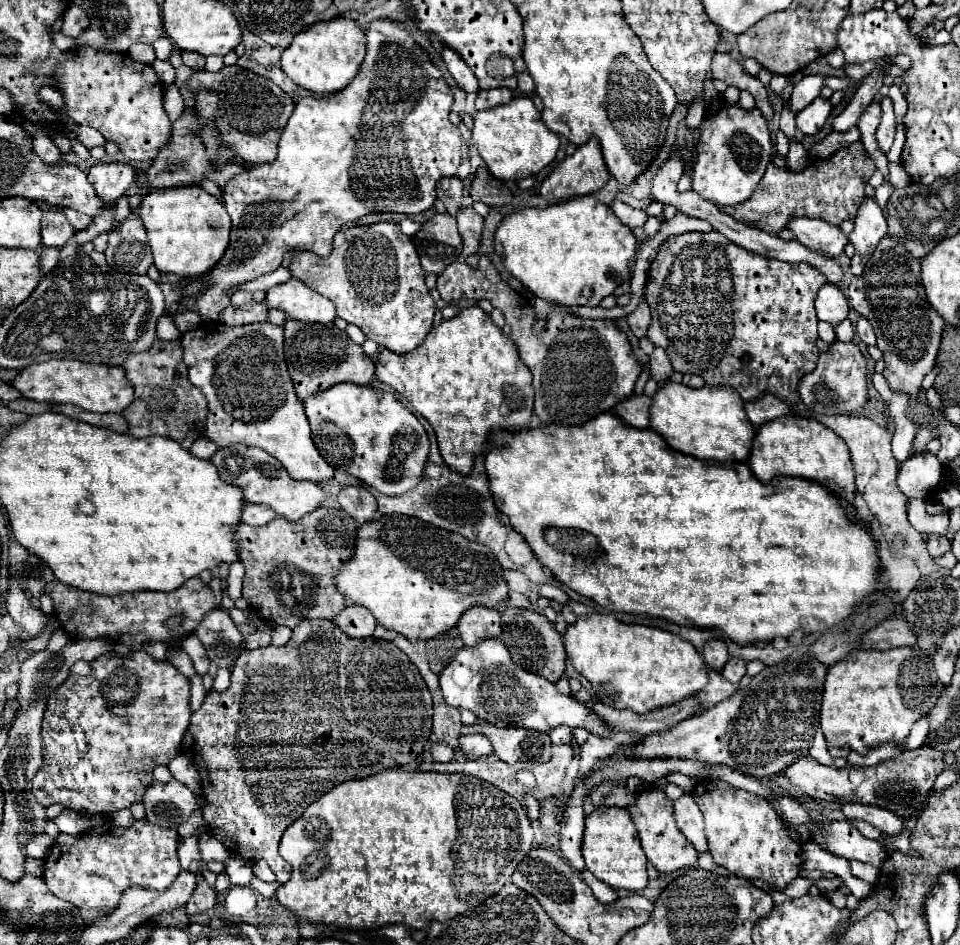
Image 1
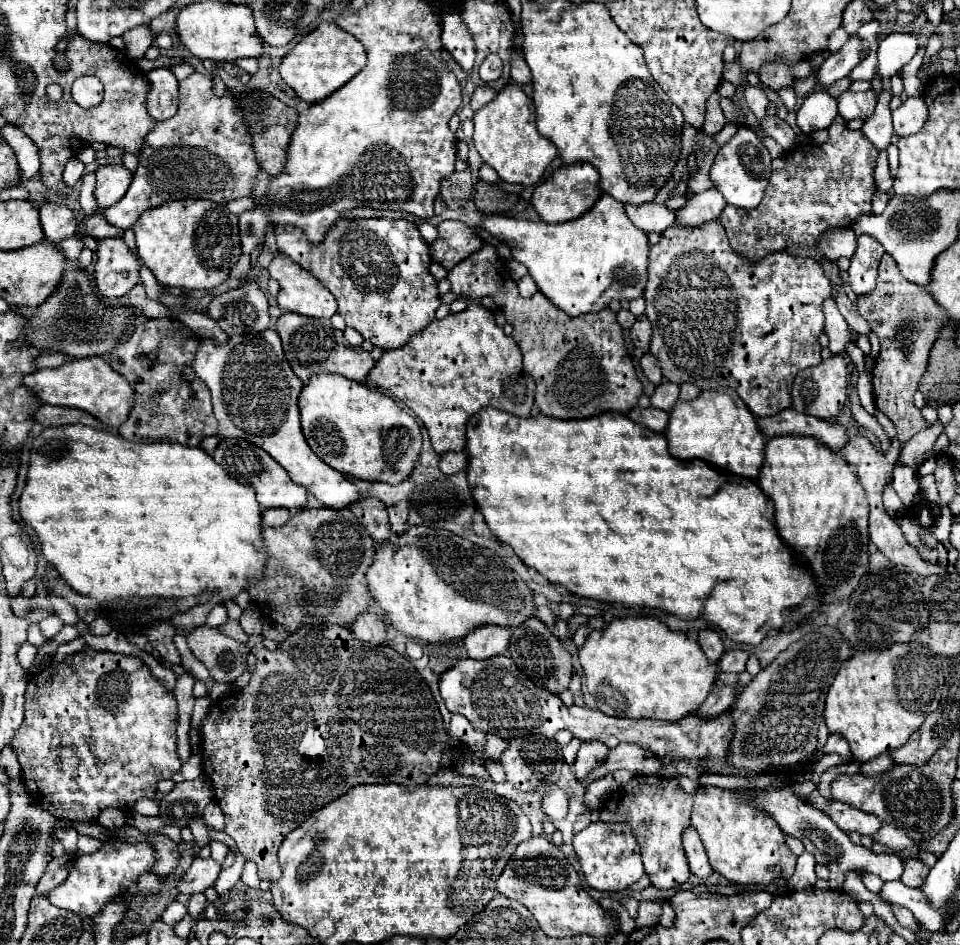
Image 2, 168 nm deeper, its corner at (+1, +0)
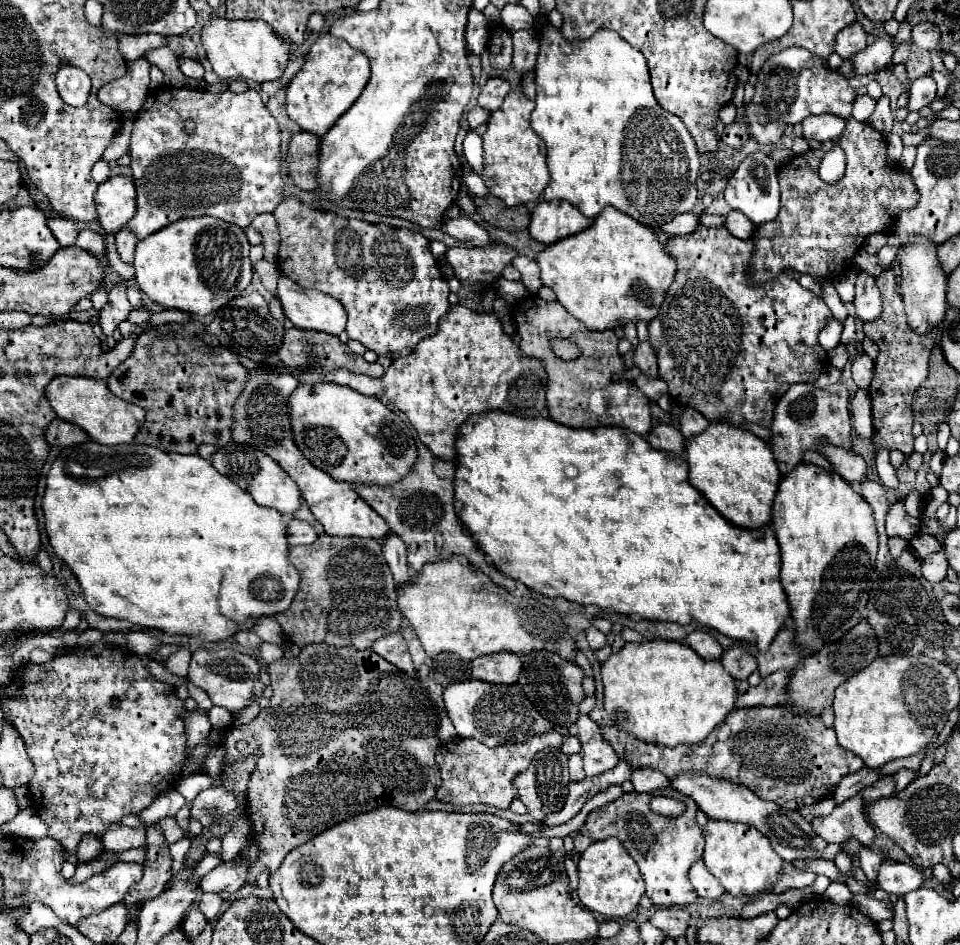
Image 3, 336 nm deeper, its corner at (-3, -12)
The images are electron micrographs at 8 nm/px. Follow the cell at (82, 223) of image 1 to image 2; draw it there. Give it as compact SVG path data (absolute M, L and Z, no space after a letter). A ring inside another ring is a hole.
M95 212L93 216L85 216L81 224L83 224L85 232L91 234L93 238L97 238L97 240L101 240L101 238L105 238L105 236L121 236L121 234L123 234L119 228L107 224L105 218L103 218L101 214L97 214L97 212Z

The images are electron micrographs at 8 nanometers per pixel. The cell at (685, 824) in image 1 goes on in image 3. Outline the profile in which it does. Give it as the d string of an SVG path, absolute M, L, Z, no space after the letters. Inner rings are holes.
M695 862L689 870L689 880L695 888L695 892L705 898L705 900L719 900L721 894L725 892L725 888L721 886L721 882L705 868L703 862Z

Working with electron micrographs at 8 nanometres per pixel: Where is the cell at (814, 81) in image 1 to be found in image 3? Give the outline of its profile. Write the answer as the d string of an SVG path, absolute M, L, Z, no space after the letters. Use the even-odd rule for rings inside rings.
M877 38L873 44L869 44L865 50L855 54L851 60L855 64L855 74L865 76L871 72L883 70L895 52L895 38Z

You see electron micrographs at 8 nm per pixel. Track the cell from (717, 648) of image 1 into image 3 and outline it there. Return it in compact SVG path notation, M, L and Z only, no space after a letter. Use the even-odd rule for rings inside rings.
M695 630L695 632L687 634L685 644L691 646L705 660L719 660L719 656L723 652L723 648L715 640L715 636L711 632L705 632L705 630Z

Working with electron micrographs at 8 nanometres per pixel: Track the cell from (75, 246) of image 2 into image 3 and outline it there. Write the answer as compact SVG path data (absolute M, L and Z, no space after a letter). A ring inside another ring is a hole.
M83 228L77 236L77 246L81 246L83 250L89 250L93 254L97 254L97 258L103 256L103 234L91 230L91 228Z

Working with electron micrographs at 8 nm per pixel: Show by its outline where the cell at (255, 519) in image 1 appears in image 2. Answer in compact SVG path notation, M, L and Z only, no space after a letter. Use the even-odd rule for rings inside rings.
M267 508L261 512L261 524L263 526L283 526L291 516L291 510L285 508Z

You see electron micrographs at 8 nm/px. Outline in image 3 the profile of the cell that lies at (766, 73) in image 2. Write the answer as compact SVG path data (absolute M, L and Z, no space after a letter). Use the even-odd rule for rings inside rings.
M785 48L779 54L771 56L757 76L755 96L745 106L749 138L759 144L777 144L783 136L785 126L799 124L809 114L831 112L847 120L853 108L853 96L847 92L855 92L849 86L849 80L837 70L829 68L827 62L815 58L805 48Z

